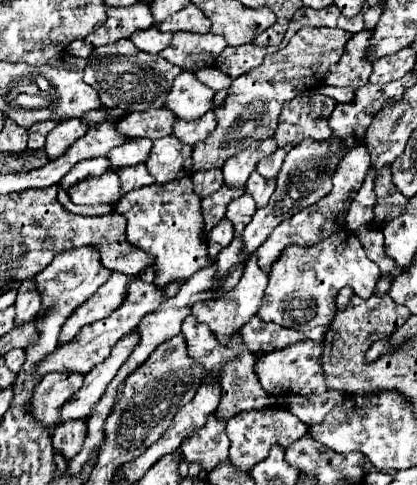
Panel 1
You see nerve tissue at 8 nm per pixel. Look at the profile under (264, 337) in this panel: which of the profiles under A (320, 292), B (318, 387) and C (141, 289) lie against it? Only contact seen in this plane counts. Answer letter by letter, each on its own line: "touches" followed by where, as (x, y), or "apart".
A: touches (289, 327)
B: touches (294, 343)
C: apart

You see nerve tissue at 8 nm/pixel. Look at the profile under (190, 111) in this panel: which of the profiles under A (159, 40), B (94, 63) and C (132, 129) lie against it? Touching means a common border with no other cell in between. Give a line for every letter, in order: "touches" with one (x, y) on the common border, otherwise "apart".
A: apart
B: touches (171, 87)
C: touches (171, 111)

